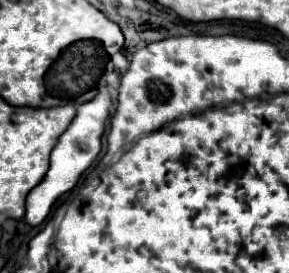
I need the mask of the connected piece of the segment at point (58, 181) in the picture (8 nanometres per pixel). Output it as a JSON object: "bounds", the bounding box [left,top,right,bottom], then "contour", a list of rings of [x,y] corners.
{"bounds":[24,93,112,227],"contour":[[[98,93],[92,101],[78,105],[78,113],[76,113],[74,121],[60,135],[56,147],[52,149],[48,173],[26,197],[26,217],[24,219],[28,225],[32,225],[32,227],[40,225],[48,217],[54,201],[60,195],[64,195],[66,191],[72,191],[76,187],[80,175],[94,163],[94,159],[98,157],[98,153],[102,149],[102,135],[106,131],[106,121],[110,117],[110,109],[112,109],[112,99],[108,93]]]}

